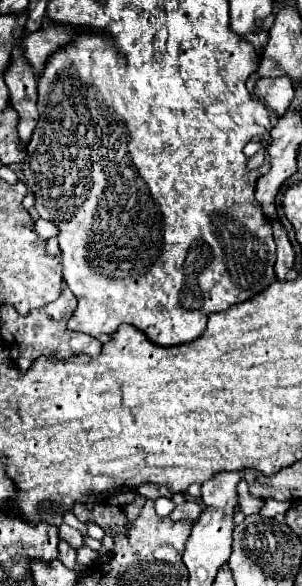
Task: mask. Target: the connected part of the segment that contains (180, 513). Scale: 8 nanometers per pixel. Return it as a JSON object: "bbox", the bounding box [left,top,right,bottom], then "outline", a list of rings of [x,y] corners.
{"bbox":[169,500,201,522],"outline":[[[187,500],[185,504],[175,506],[175,510],[171,512],[169,518],[185,520],[185,522],[195,522],[199,518],[199,514],[201,514],[201,506],[197,502],[193,502],[193,500]]]}

